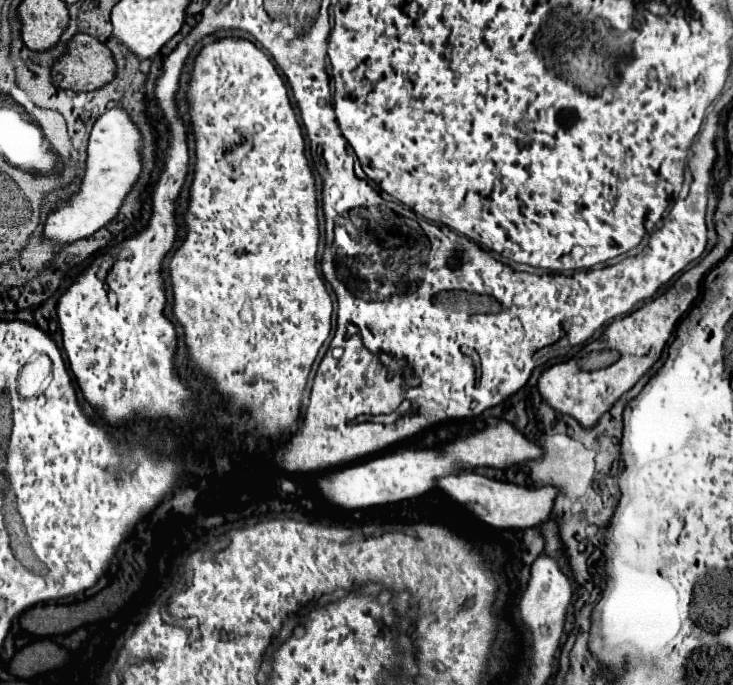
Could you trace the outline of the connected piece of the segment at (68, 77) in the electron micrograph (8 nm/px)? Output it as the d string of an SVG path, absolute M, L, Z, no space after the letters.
M76 33L68 43L68 51L54 61L54 65L50 69L50 75L52 75L52 83L60 89L94 91L114 77L114 69L116 69L116 65L114 65L112 53L108 51L108 47L104 43L96 41L90 35Z

